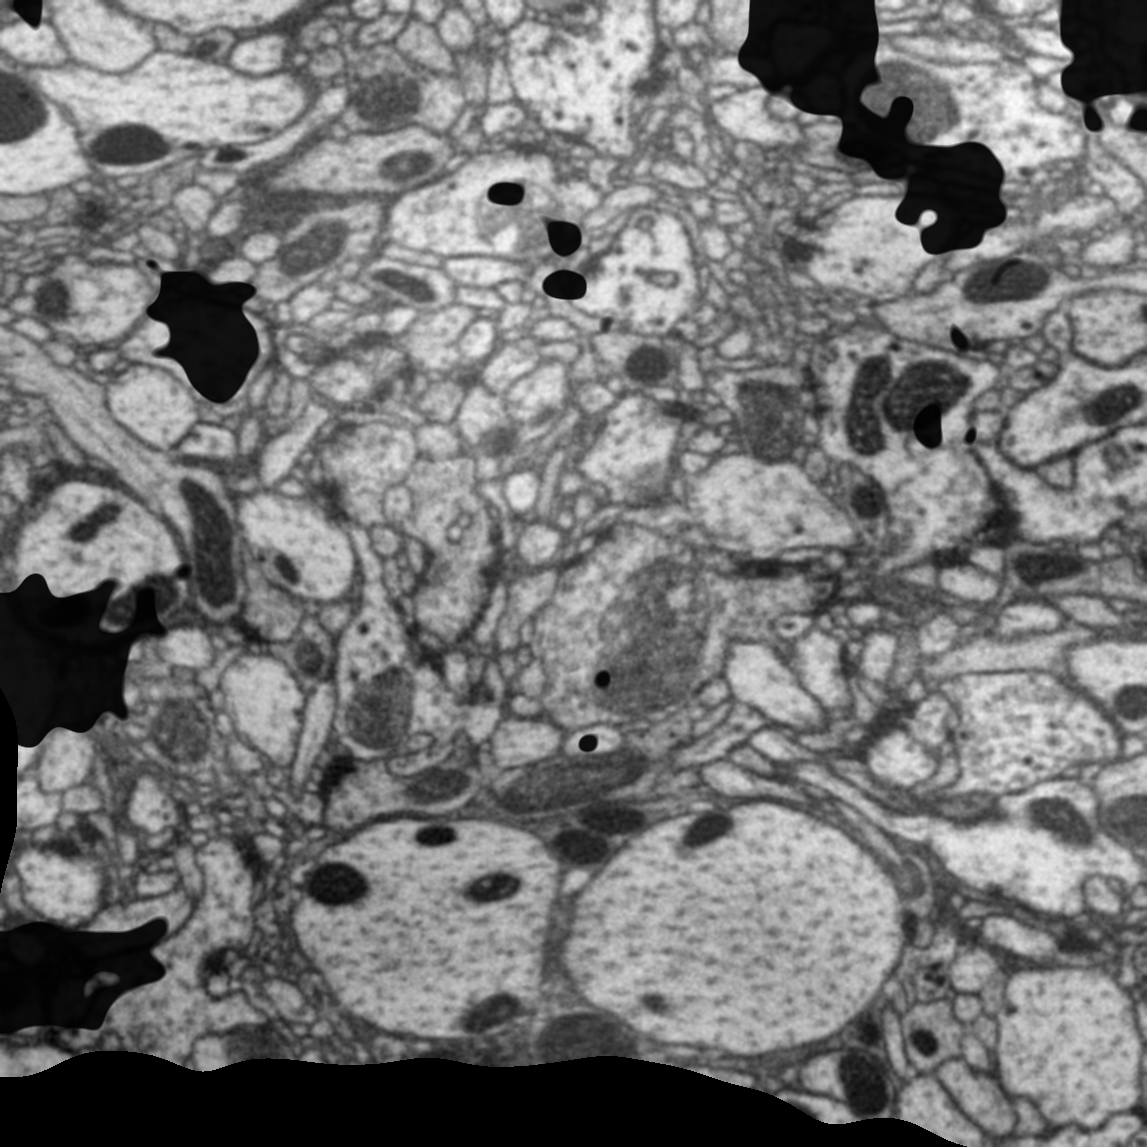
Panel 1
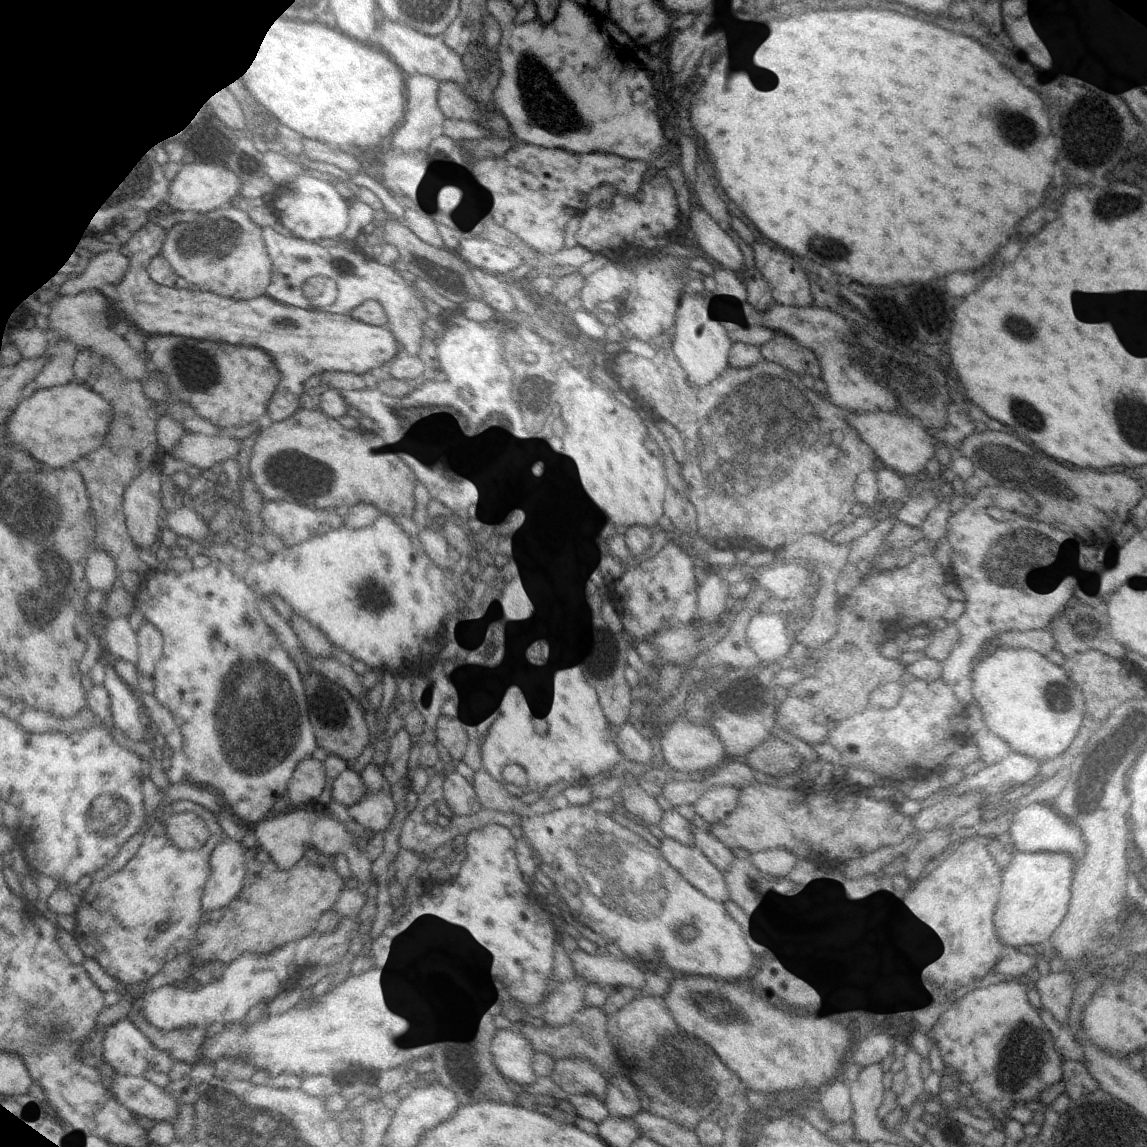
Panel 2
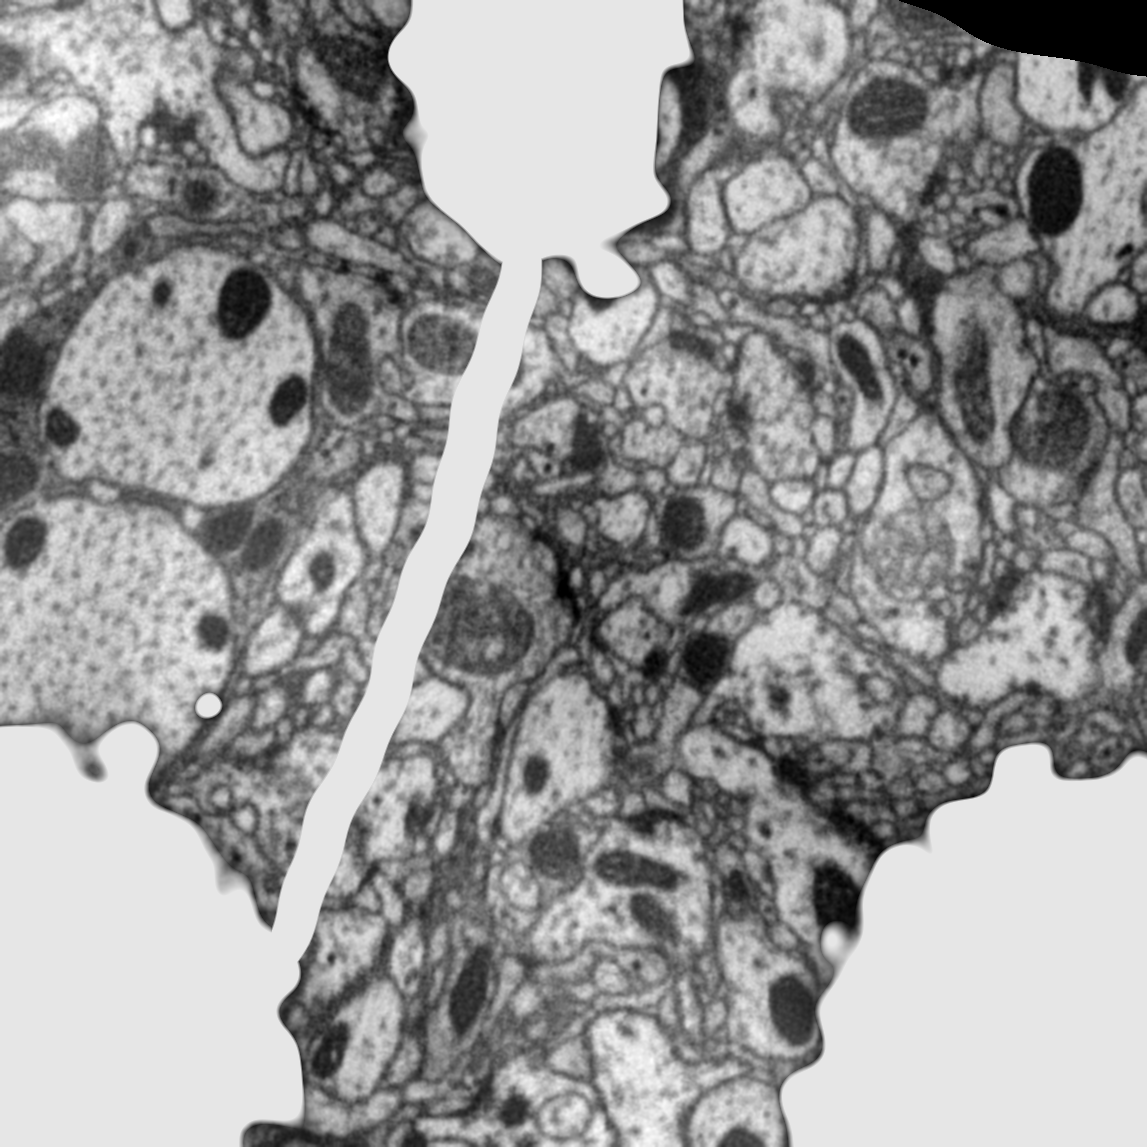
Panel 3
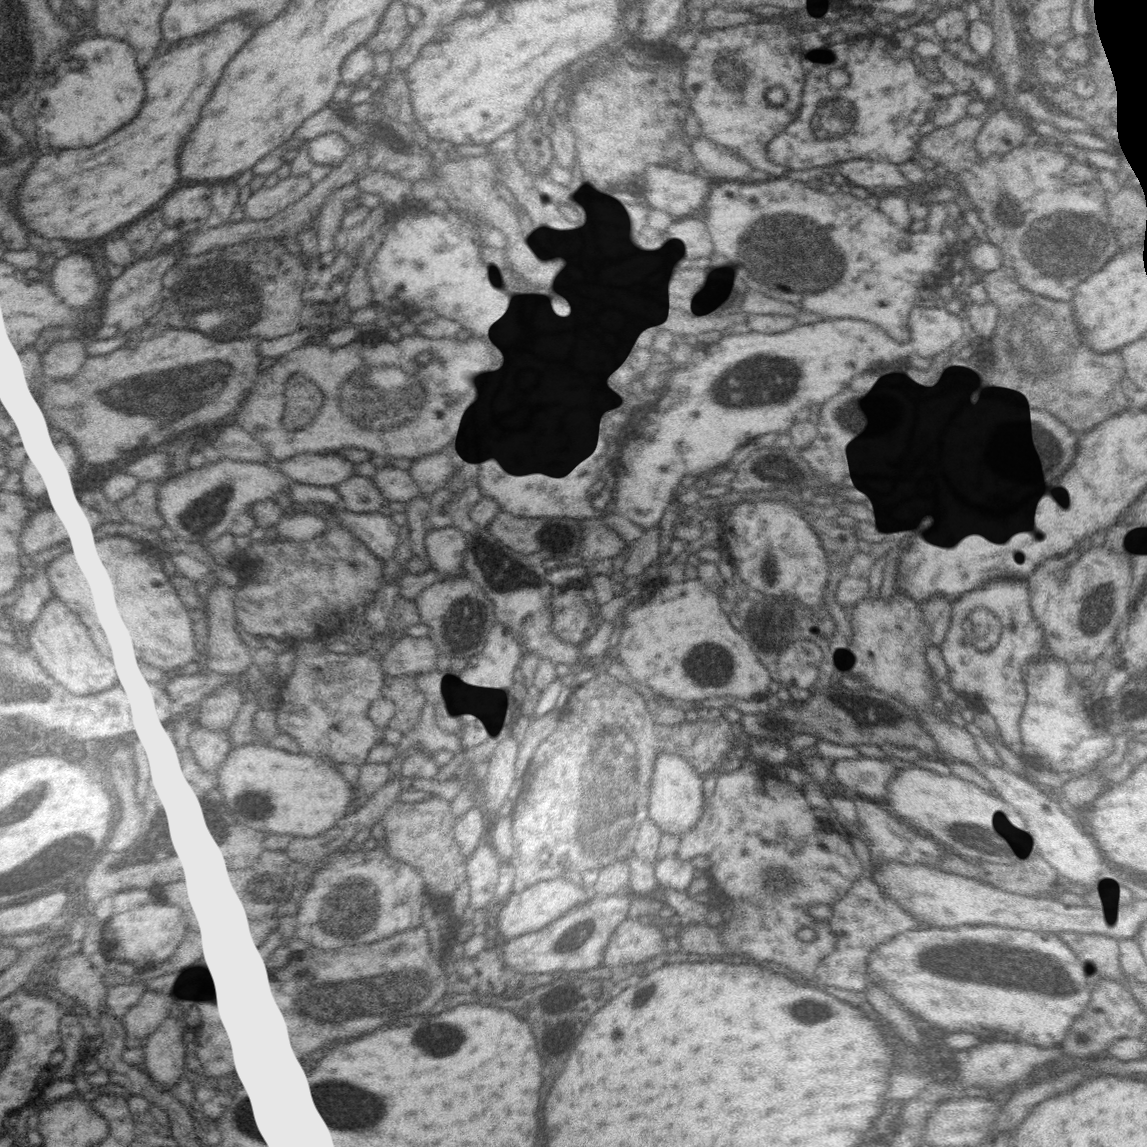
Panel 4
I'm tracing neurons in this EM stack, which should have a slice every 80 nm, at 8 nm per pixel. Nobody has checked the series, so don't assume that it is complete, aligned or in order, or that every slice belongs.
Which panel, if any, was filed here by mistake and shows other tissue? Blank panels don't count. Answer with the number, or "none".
none

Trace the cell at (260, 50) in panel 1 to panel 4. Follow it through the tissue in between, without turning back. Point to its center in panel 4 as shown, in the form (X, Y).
(73, 278)

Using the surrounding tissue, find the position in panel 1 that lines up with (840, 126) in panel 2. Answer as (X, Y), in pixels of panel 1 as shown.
(792, 924)

